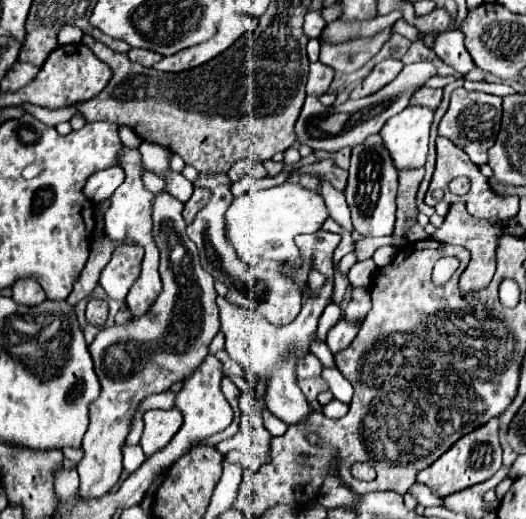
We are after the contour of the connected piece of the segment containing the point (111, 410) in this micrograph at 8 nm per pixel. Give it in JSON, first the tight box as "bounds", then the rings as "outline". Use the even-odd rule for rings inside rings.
{"bounds":[78,188,218,498],"outline":[[[166,188],[154,194],[152,200],[152,234],[160,250],[160,278],[164,292],[154,302],[152,310],[126,324],[104,328],[90,344],[94,370],[102,386],[100,398],[90,406],[90,426],[84,434],[84,458],[78,464],[80,498],[100,498],[118,482],[122,472],[122,446],[128,436],[132,414],[138,404],[154,394],[164,392],[174,382],[182,382],[206,358],[208,346],[218,332],[218,310],[214,278],[202,268],[196,244],[186,236],[186,222],[182,218],[184,204],[174,198]],[[178,234],[186,248],[180,264],[170,262],[168,236]],[[172,288],[172,290],[170,290]],[[202,298],[202,306],[200,300]]]}

